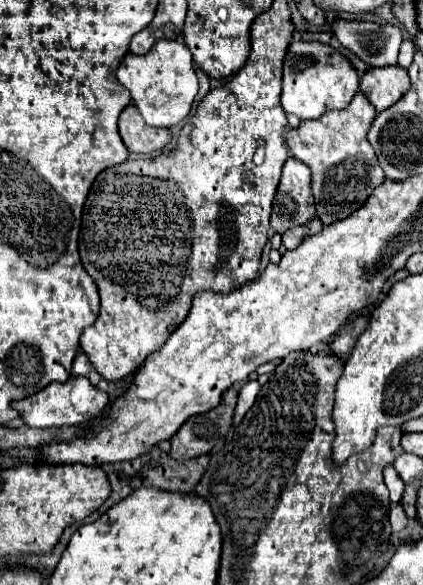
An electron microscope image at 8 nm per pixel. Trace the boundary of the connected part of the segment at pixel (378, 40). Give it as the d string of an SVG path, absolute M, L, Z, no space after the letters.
M335 20L331 24L337 40L355 52L369 66L393 66L401 46L401 30L397 26L379 26L373 22Z

